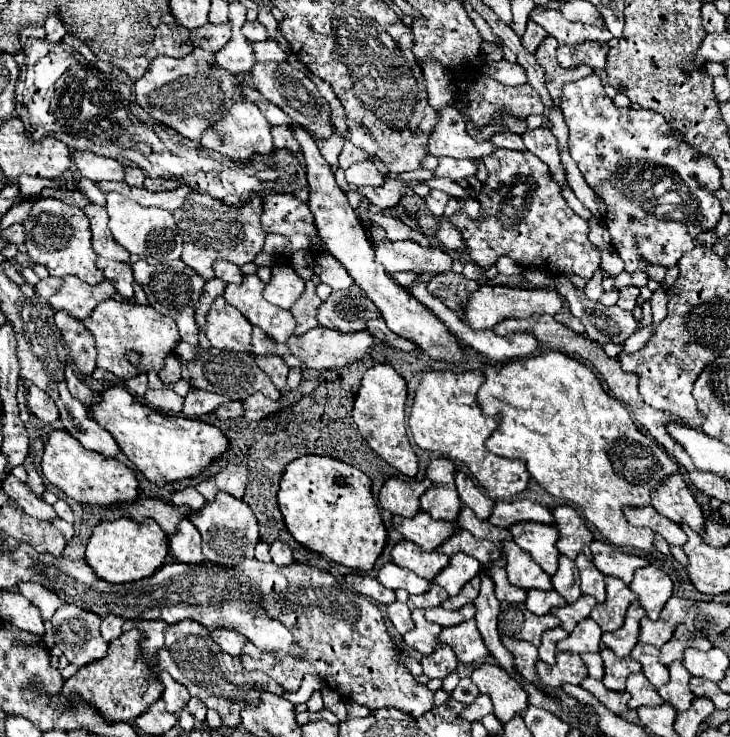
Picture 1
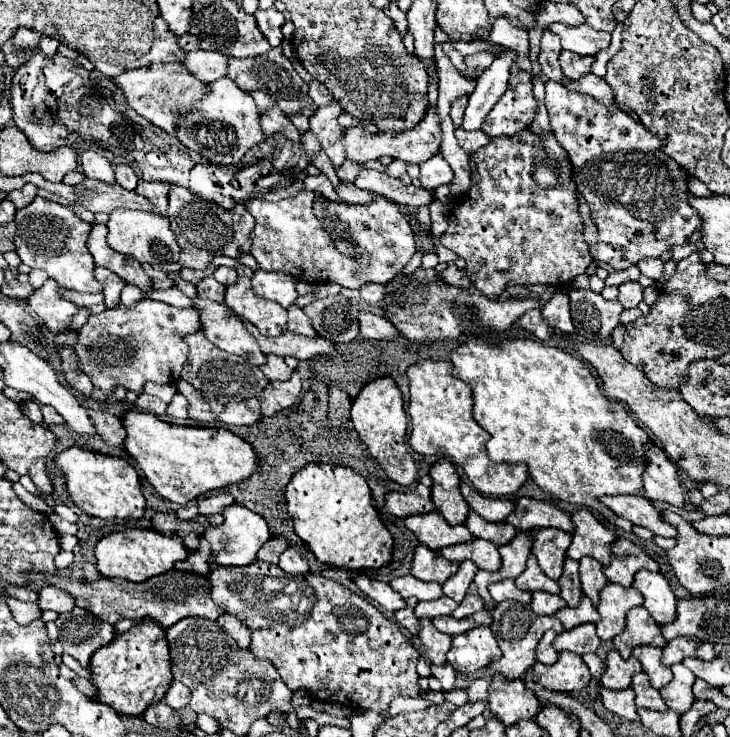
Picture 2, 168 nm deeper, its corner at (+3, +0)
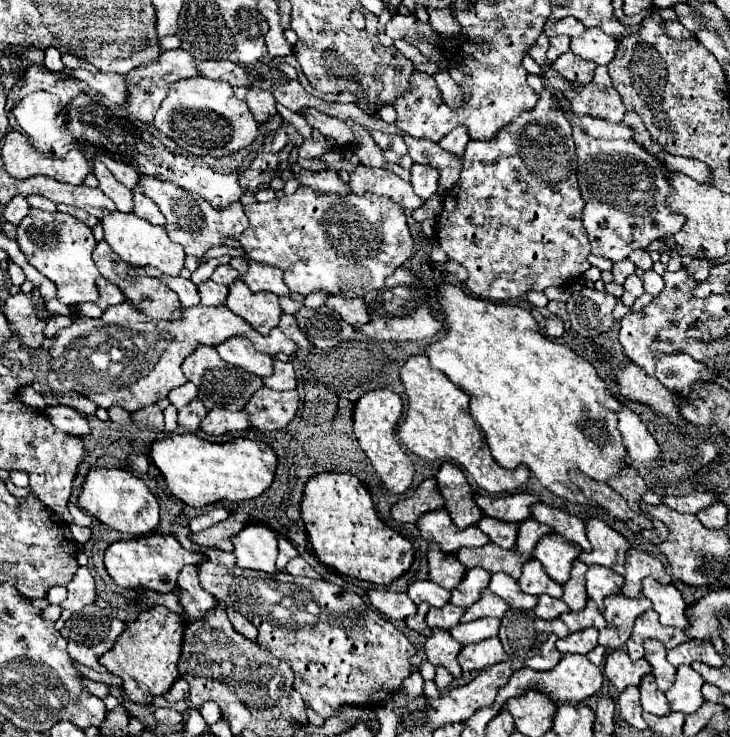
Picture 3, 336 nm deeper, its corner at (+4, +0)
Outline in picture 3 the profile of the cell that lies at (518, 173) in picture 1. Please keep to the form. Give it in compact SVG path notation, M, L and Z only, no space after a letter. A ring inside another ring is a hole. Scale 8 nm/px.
M543 83L541 89L541 99L535 105L533 111L524 113L515 118L509 125L503 127L493 139L489 141L469 141L467 151L463 155L463 169L459 173L459 181L449 189L449 193L445 195L443 201L445 209L441 213L441 217L437 219L437 241L441 245L441 249L455 261L459 261L469 277L467 277L467 287L473 295L481 297L481 299L489 299L489 301L507 301L507 299L519 299L529 291L543 291L547 287L557 287L557 285L571 285L577 277L581 277L591 265L587 261L587 255L591 253L589 247L589 239L587 239L587 231L581 223L581 213L585 207L585 201L581 197L579 185L577 185L577 151L575 151L575 143L571 137L571 125L565 119L565 115L561 115L561 109L555 107L555 95L553 89L547 87L547 83Z

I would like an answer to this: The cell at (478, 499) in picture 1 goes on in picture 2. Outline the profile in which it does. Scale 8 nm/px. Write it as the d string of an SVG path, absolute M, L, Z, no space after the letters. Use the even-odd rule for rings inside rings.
M460 483L460 491L462 491L466 503L470 505L470 509L476 511L486 521L504 521L514 511L514 501L482 497L478 491L474 491L466 483Z

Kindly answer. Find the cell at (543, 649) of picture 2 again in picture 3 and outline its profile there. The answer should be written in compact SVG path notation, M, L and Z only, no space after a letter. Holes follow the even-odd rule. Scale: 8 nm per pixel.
M549 635L549 639L541 645L539 653L535 657L531 657L529 661L525 661L525 667L535 669L535 671L549 671L549 669L553 669L561 661L561 653L557 651L555 641L557 641L557 637Z

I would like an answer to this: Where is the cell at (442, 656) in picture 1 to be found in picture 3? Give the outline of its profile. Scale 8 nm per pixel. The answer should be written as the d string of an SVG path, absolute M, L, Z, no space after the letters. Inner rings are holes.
M437 667L433 681L435 681L435 685L437 685L439 691L445 691L449 687L449 683L453 681L453 677L451 677L451 673L445 667Z

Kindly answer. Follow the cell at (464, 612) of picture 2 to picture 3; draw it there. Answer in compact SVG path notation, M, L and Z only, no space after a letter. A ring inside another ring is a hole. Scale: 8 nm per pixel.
M485 589L485 593L481 593L481 601L477 601L477 605L471 605L465 615L461 617L461 623L469 623L475 619L483 619L483 617L497 617L501 619L507 611L509 611L509 603L503 601L501 597L493 595L489 589Z

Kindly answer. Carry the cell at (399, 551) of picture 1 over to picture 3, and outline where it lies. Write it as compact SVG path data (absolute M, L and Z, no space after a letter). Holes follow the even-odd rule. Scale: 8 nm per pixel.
M435 543L429 545L427 559L429 559L429 575L441 587L451 591L463 581L465 565L461 565L455 555L443 553L439 545L435 545Z

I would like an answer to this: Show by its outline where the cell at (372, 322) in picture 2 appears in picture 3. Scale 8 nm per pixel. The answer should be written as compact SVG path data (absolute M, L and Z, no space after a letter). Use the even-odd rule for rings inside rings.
M327 297L325 305L329 305L331 309L335 309L335 313L339 313L349 325L357 325L357 323L365 323L369 321L367 309L363 299L345 299L345 297Z

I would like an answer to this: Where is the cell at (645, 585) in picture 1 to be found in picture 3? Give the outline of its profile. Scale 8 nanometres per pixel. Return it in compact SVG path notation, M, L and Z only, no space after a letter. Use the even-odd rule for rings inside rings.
M653 577L643 581L643 595L653 601L653 609L659 613L663 625L673 625L677 629L687 629L687 603L683 595L673 585L661 585Z

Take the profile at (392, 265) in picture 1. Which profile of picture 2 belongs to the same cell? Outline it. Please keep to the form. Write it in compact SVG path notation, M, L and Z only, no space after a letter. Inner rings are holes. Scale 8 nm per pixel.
M300 191L292 199L282 199L268 203L264 199L250 199L246 203L248 211L256 219L252 231L252 255L256 257L260 269L282 271L294 275L300 281L334 281L342 287L360 289L364 283L388 283L414 255L414 235L406 217L398 211L396 203L386 197L376 197L376 201L366 205L344 205L338 201L328 201L326 211L332 219L344 221L350 239L364 247L362 259L344 257L334 249L332 239L326 235L324 227L312 213L314 191Z

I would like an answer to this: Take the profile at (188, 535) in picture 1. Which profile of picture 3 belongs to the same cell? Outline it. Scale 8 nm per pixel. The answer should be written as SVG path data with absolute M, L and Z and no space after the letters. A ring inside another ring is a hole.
M195 565L179 573L177 587L179 587L179 603L185 609L185 615L189 621L197 621L205 617L205 613L217 607L217 599L199 585L199 575Z

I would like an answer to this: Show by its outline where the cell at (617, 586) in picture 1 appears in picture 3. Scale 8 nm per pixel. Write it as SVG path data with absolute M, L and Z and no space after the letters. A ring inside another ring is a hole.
M621 593L607 597L603 617L609 625L605 629L599 629L599 645L603 645L605 649L621 649L631 637L635 619L647 609L651 609L651 601L643 595L637 599L629 599Z

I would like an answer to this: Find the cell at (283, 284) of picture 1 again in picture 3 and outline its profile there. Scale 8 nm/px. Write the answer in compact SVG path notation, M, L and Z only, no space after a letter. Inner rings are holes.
M249 261L249 269L247 269L245 275L241 275L241 281L251 291L271 291L275 295L289 295L289 289L283 283L281 269L271 267L267 263Z

